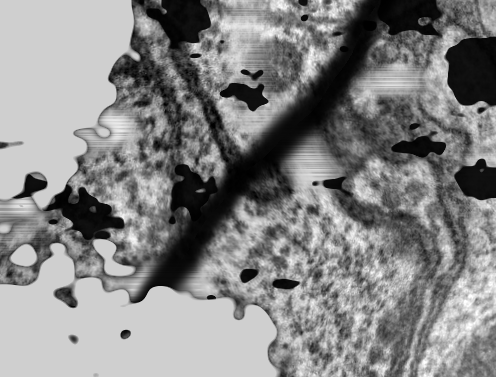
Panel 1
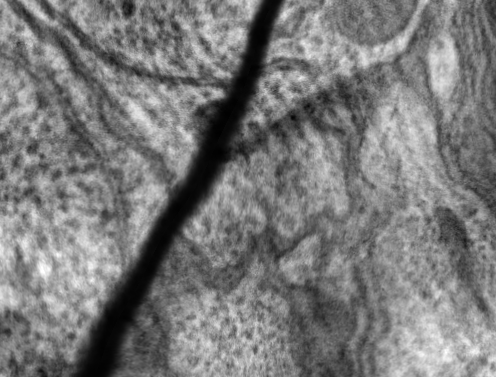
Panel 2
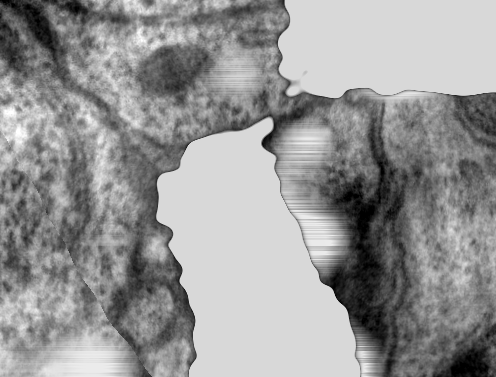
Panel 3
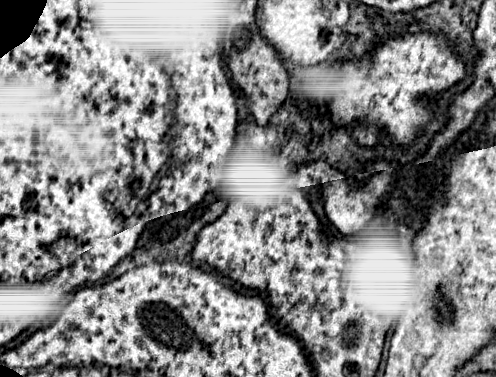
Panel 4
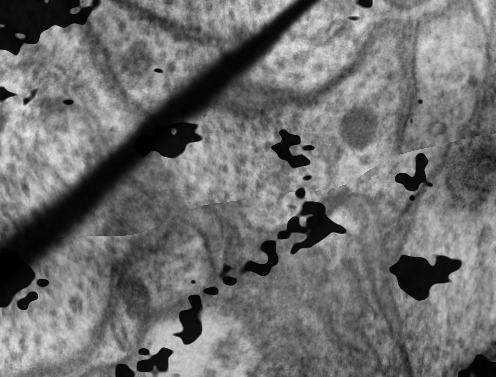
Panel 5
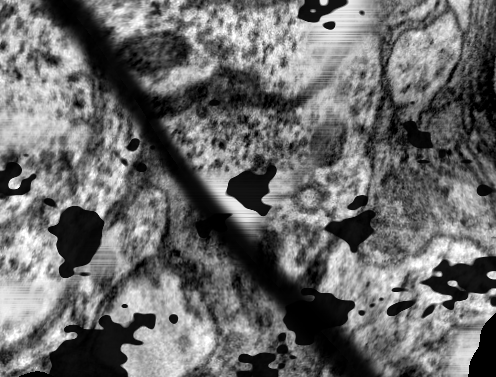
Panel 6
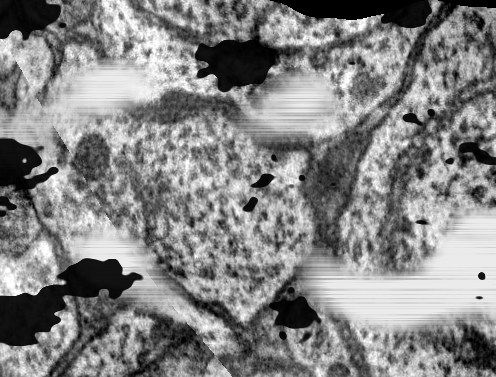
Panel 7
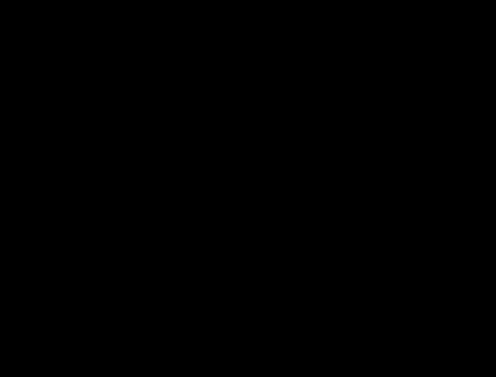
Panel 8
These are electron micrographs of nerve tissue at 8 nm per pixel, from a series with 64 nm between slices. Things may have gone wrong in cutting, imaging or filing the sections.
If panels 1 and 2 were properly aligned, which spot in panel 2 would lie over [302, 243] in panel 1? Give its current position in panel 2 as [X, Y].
[237, 304]

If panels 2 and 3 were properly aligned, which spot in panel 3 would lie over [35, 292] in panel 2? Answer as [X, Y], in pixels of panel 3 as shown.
[24, 268]

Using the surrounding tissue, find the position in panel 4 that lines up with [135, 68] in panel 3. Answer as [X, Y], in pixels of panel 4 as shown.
[139, 323]

